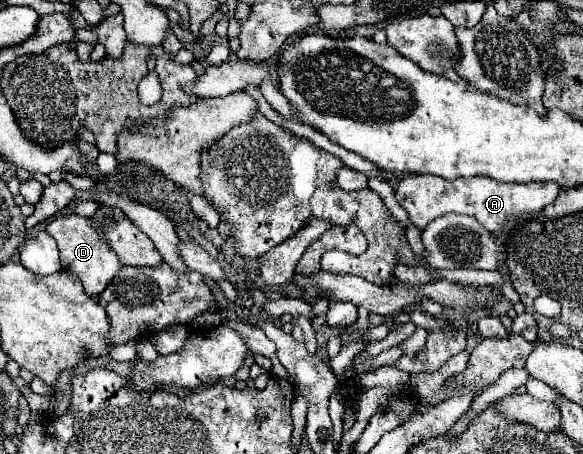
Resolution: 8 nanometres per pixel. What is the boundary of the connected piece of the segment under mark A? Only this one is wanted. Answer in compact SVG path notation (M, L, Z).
M405 175L399 185L397 185L397 191L395 191L395 197L399 201L399 205L409 213L409 219L411 223L417 227L417 229L425 229L433 219L441 217L441 215L447 215L447 213L463 213L463 215L471 215L475 217L485 229L489 229L491 233L503 233L507 229L507 225L511 221L517 221L517 219L533 219L537 217L549 203L555 201L555 197L559 195L559 187L555 183L541 183L541 181L533 181L533 183L499 183L495 179L489 179L489 177L461 177L461 179L453 179L453 181L447 181L447 179L441 179L441 177L435 177L435 175Z

